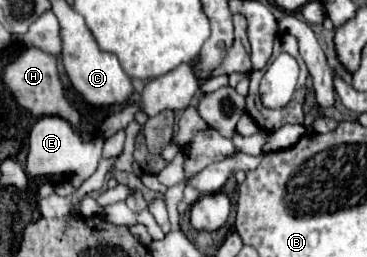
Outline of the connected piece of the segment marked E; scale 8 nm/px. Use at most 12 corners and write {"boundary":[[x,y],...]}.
{"boundary":[[56,115],[31,129],[27,173],[87,181],[103,139],[72,145],[72,126]]}

